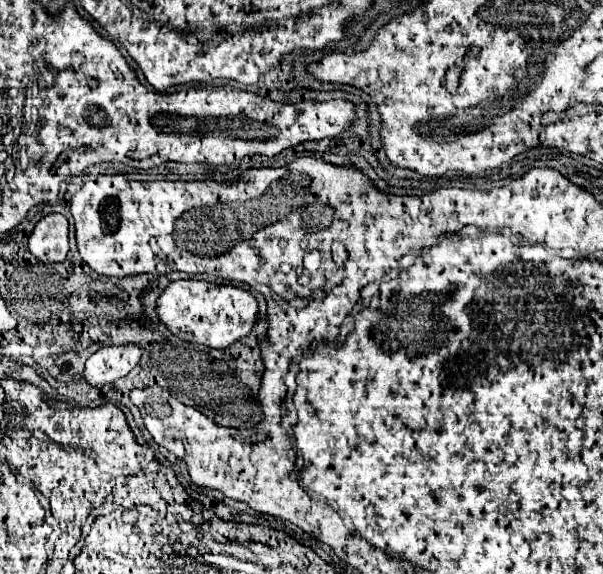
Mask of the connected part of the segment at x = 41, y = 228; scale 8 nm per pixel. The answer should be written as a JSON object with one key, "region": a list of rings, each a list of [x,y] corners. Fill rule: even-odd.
{"region":[[[49,213],[39,219],[29,235],[29,251],[43,263],[63,261],[69,253],[69,223],[61,213]]]}

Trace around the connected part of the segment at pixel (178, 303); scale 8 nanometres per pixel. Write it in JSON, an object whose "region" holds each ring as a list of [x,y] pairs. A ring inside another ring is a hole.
{"region":[[[171,281],[157,299],[159,319],[179,339],[201,343],[213,349],[225,349],[231,343],[245,339],[257,319],[259,305],[251,291],[209,281]]]}

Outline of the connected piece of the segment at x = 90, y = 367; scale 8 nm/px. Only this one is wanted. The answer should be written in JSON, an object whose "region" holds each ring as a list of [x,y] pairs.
{"region":[[[135,343],[123,346],[103,346],[87,359],[85,379],[89,385],[107,385],[125,377],[141,359],[143,349]]]}

